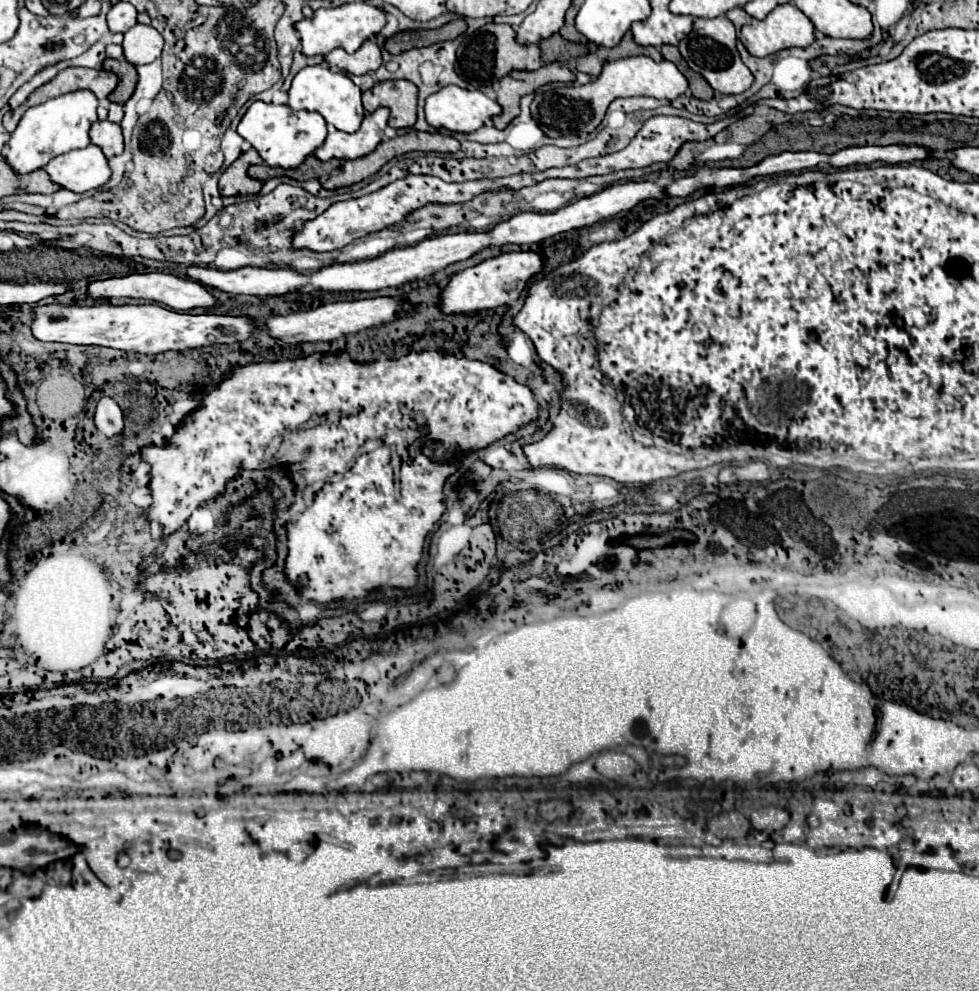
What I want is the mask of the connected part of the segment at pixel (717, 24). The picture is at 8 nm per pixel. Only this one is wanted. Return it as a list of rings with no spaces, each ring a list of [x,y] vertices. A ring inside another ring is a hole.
[[[715,17],[715,19],[695,19],[693,23],[693,31],[679,43],[679,51],[683,55],[683,59],[687,61],[687,65],[699,73],[715,91],[723,93],[723,95],[737,95],[743,93],[751,87],[753,83],[753,75],[749,73],[749,69],[743,65],[735,41],[735,27],[727,17]]]

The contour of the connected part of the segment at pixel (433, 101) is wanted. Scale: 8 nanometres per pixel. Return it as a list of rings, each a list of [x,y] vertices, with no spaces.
[[[447,85],[441,91],[429,95],[425,101],[427,123],[435,129],[447,129],[453,133],[473,133],[473,131],[481,129],[491,117],[495,117],[499,113],[501,113],[501,107],[497,101],[489,99],[481,91],[467,91],[467,89],[461,89],[457,85]]]

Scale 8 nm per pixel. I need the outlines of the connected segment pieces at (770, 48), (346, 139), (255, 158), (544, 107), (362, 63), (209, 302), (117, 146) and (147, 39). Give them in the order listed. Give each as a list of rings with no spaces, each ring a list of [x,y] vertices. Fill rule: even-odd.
[[[793,3],[777,5],[763,21],[753,19],[751,25],[741,29],[741,43],[753,57],[767,57],[789,47],[809,47],[815,41],[815,27],[809,17],[805,17]]]
[[[381,107],[375,113],[367,113],[361,129],[357,133],[341,133],[333,127],[329,127],[329,135],[321,149],[317,149],[315,157],[319,161],[329,159],[359,159],[363,155],[369,155],[383,139],[383,129],[389,121],[389,109]]]
[[[251,147],[247,153],[243,153],[221,177],[219,177],[219,191],[221,195],[257,195],[261,191],[261,181],[251,179],[247,175],[249,165],[259,165],[263,159],[259,153]]]
[[[637,55],[637,57],[625,57],[621,61],[609,61],[609,65],[605,65],[601,75],[589,85],[559,87],[559,83],[551,83],[537,89],[535,99],[531,103],[531,115],[547,137],[553,139],[571,137],[581,133],[593,133],[603,121],[603,115],[611,105],[611,101],[619,97],[645,95],[655,99],[677,99],[685,91],[687,91],[687,79],[671,61],[655,63],[651,57]]]
[[[365,41],[355,53],[345,53],[345,49],[333,49],[325,55],[325,61],[341,71],[351,75],[365,75],[373,73],[381,67],[381,49],[375,41]]]
[[[131,273],[125,277],[109,277],[109,279],[89,281],[87,297],[91,297],[91,299],[111,299],[111,297],[149,299],[155,303],[163,303],[175,311],[187,311],[193,307],[205,307],[207,309],[207,307],[213,307],[217,303],[203,285],[199,285],[191,279],[181,279],[177,275],[169,275],[169,273]]]
[[[95,121],[89,129],[89,137],[91,137],[93,145],[101,147],[101,151],[107,159],[123,153],[123,135],[121,135],[121,127],[117,123]]]
[[[137,23],[125,33],[123,49],[125,49],[125,59],[131,65],[145,65],[161,57],[163,37],[151,25]]]

